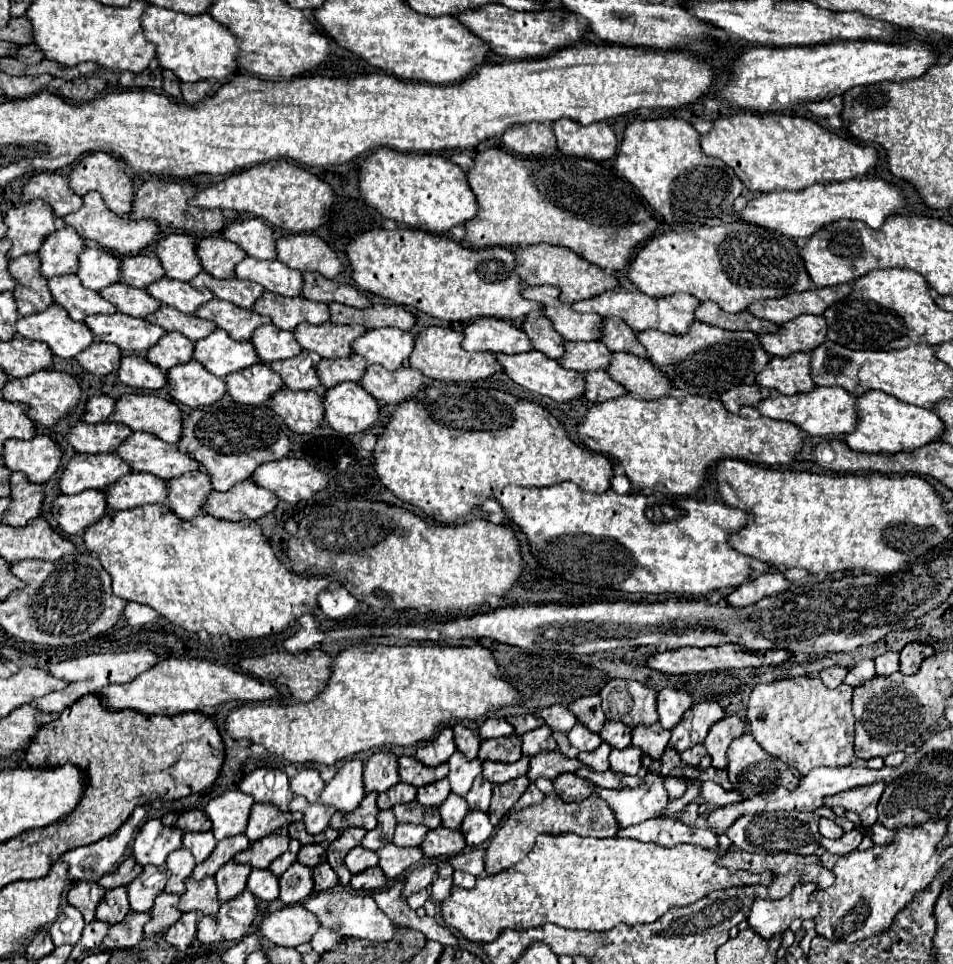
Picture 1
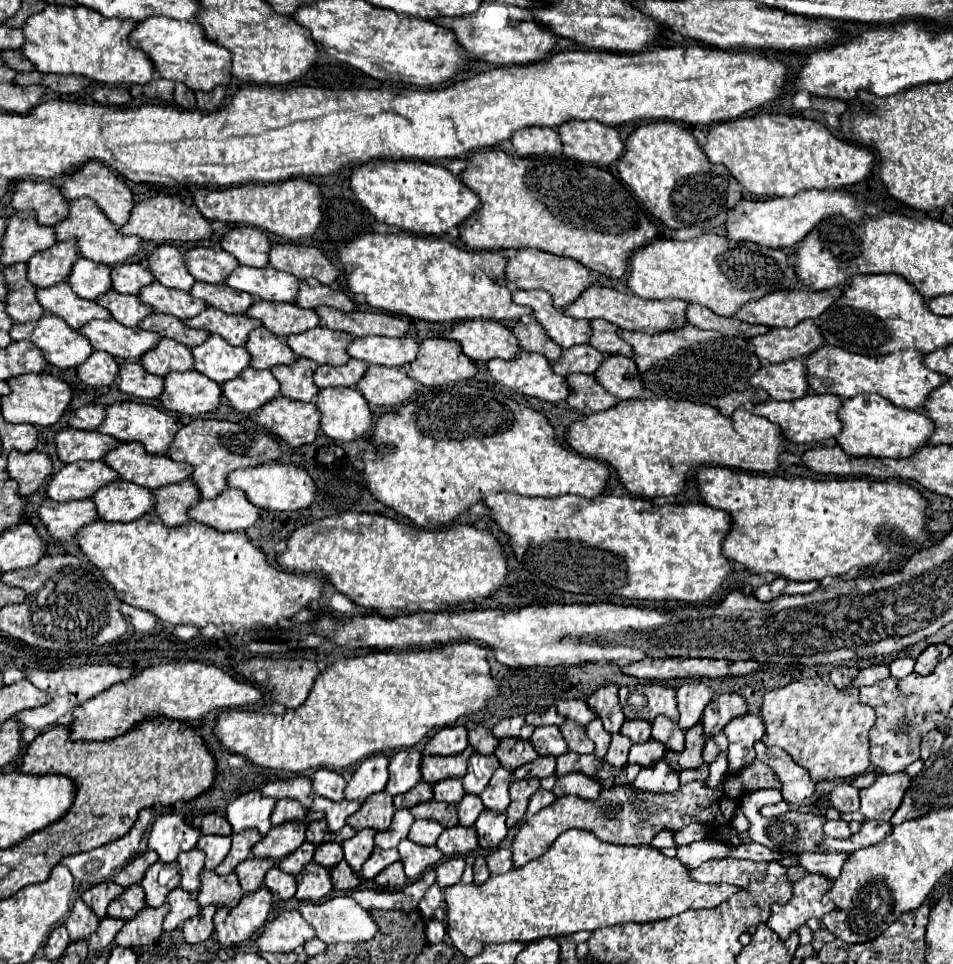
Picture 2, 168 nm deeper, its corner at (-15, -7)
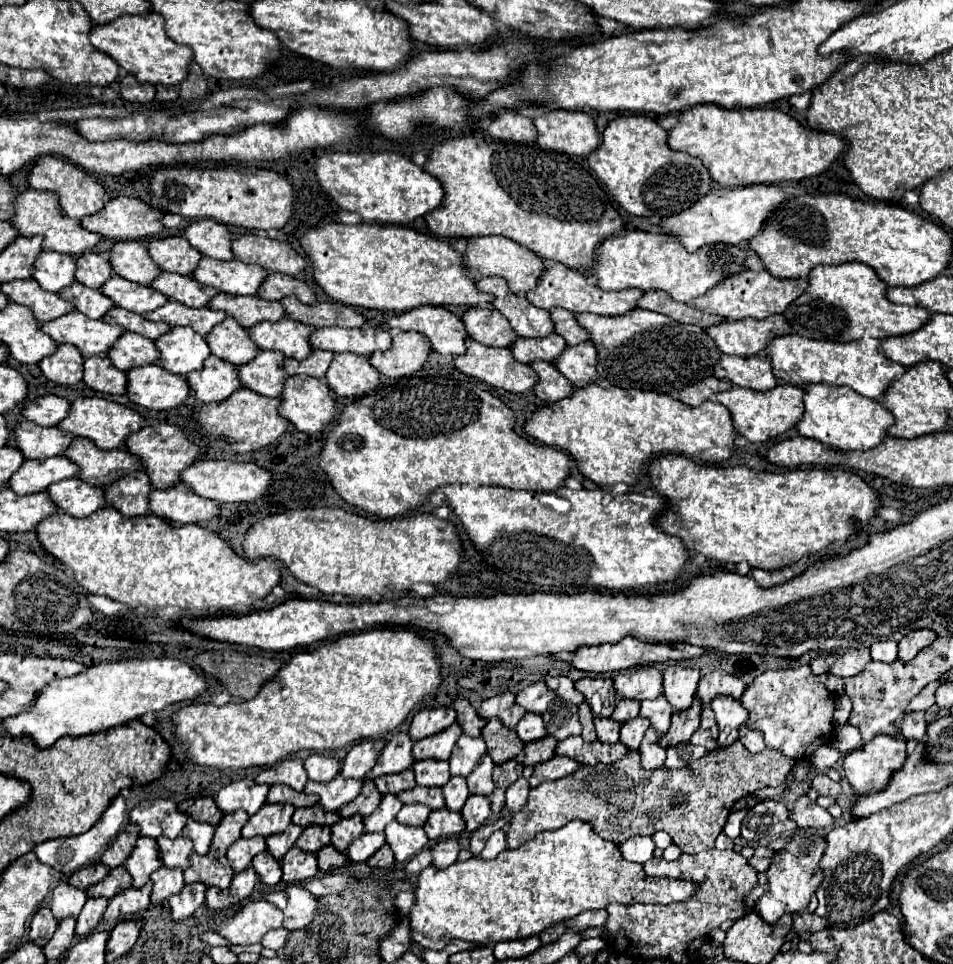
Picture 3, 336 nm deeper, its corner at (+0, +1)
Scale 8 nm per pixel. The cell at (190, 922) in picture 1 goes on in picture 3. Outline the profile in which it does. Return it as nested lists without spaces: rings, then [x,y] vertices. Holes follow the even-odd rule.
[[[195,882],[191,886],[185,886],[183,892],[175,894],[169,898],[169,906],[171,906],[171,918],[175,922],[181,920],[189,920],[193,916],[193,912],[205,902],[205,886],[201,882]]]

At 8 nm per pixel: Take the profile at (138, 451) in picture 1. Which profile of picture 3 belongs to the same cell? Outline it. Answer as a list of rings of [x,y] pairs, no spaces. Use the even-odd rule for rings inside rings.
[[[75,438],[65,456],[81,468],[79,478],[93,486],[109,486],[113,480],[141,470],[137,456],[129,456],[125,450],[101,450],[85,438]]]

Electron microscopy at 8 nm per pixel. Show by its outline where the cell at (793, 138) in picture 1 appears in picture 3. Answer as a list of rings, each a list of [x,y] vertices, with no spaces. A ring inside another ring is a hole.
[[[695,106],[679,114],[679,126],[669,132],[669,146],[673,150],[687,152],[701,158],[709,168],[709,174],[715,182],[727,188],[751,186],[751,184],[779,184],[787,180],[803,180],[817,174],[823,174],[845,150],[845,144],[835,134],[815,132],[809,126],[799,124],[793,116],[776,108],[735,108],[723,110],[719,106]]]

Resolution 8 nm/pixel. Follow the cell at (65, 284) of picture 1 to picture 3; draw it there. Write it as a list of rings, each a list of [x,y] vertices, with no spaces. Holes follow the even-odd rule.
[[[33,278],[13,280],[1,286],[1,290],[17,304],[29,306],[39,322],[55,320],[67,312],[73,312],[73,304],[61,300],[55,292],[45,292]]]

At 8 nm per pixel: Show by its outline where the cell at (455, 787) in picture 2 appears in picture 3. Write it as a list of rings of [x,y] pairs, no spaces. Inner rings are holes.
[[[421,760],[413,764],[415,780],[419,786],[435,786],[441,788],[443,784],[449,782],[449,764],[443,760]]]

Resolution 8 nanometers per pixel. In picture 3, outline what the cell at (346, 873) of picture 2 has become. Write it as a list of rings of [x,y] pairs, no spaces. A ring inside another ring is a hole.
[[[325,846],[321,848],[321,852],[317,852],[317,860],[319,860],[319,870],[329,872],[333,868],[341,868],[347,862],[347,856],[331,846]]]

